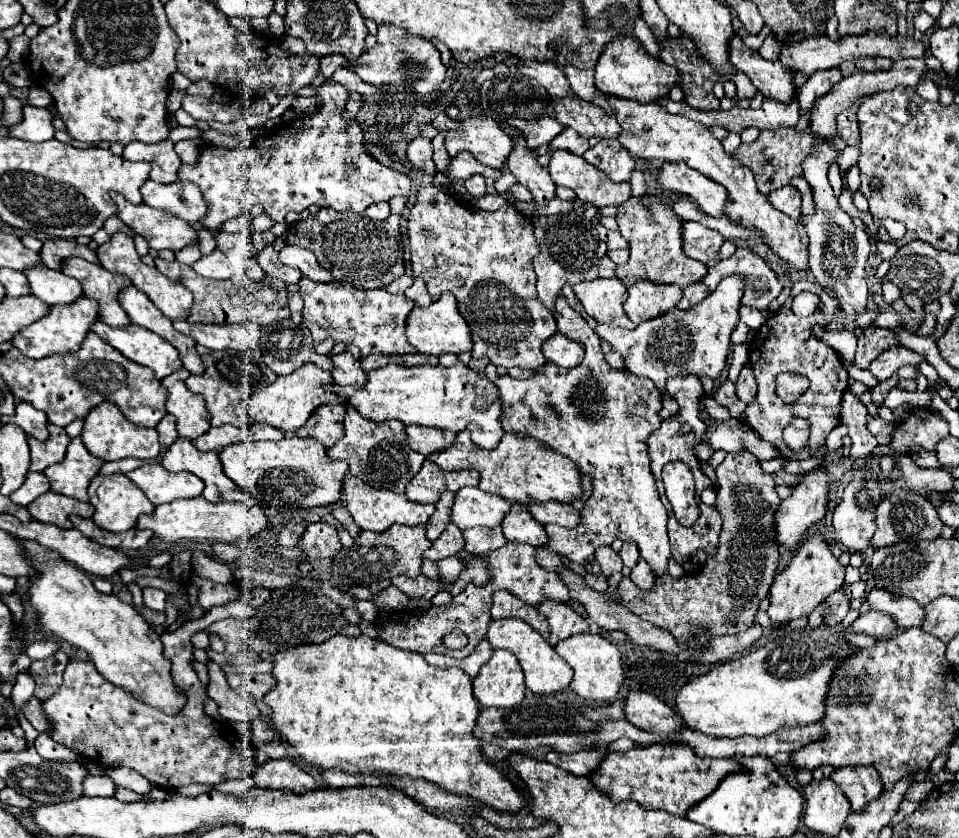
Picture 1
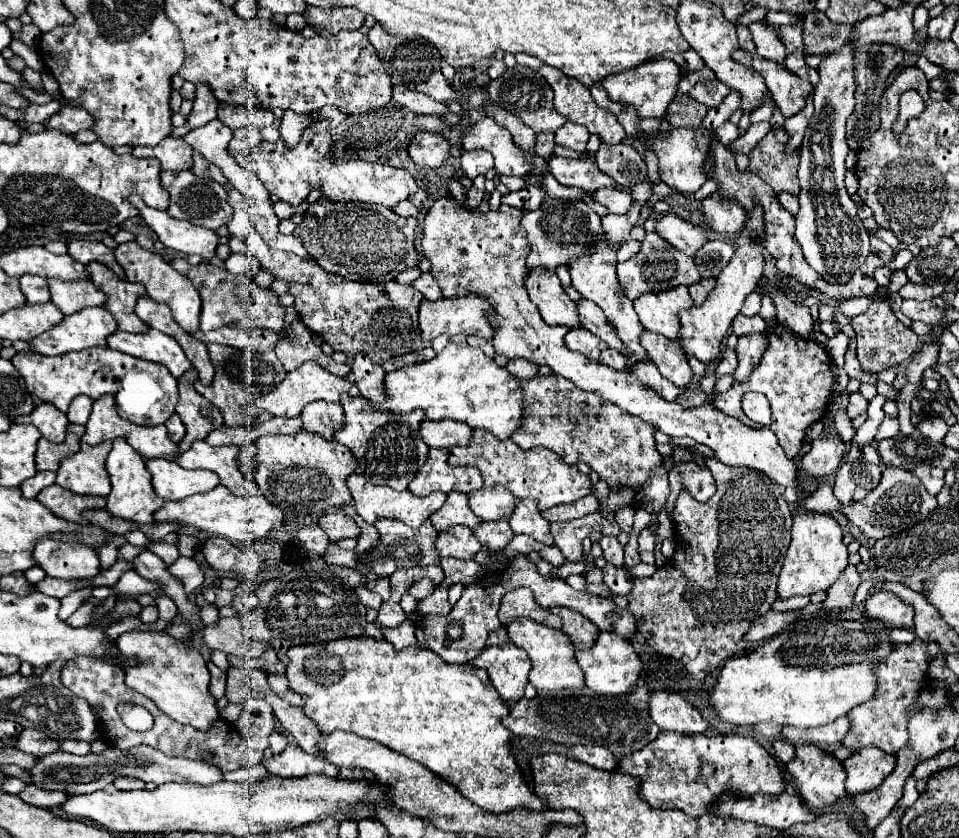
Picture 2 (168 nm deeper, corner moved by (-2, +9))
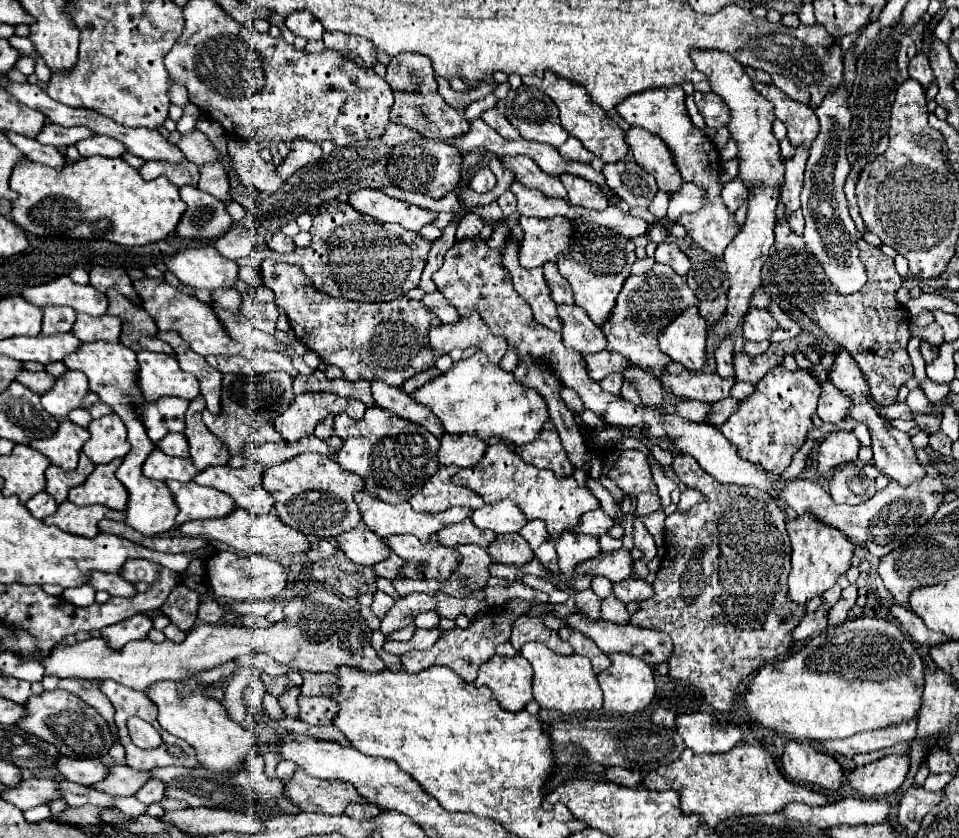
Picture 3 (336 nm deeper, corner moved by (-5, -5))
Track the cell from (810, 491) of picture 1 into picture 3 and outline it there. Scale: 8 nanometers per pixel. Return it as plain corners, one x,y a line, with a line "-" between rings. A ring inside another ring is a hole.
839,427
835,431
831,431
823,441
821,445
817,447
817,461
819,461
819,473
821,475
827,475
831,473
837,465
841,463
847,463
847,461
855,461
857,459
857,453
859,453
859,439

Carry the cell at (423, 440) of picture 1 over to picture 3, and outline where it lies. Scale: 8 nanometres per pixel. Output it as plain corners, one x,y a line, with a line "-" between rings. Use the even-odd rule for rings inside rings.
445,433
441,437
441,447
439,447
437,457
443,465
473,467
473,465
481,463
485,449
487,449
487,445
473,435

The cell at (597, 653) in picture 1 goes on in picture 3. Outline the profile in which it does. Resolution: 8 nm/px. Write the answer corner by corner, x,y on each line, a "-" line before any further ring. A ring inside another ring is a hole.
613,653
609,655
613,665
605,671
601,671
597,675
599,685
603,689
605,695
605,703
603,707
609,711
617,711
617,713
637,713
643,711
651,705
651,701
655,699
655,679
653,679
653,667
649,667
643,659
637,659
633,655
625,655
625,653

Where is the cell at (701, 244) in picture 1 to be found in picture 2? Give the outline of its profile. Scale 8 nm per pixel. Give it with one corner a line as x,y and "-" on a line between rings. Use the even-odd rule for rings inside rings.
676,213
662,215
656,223
656,233
686,255
694,255
708,241
706,227
694,225

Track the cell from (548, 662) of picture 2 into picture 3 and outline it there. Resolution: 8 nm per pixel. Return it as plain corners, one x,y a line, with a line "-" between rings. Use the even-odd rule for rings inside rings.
527,643
521,649
521,655
533,665
535,671
533,697
543,709
553,709
569,715
579,711
597,711
603,707
603,693
587,657
581,655
563,657
541,643

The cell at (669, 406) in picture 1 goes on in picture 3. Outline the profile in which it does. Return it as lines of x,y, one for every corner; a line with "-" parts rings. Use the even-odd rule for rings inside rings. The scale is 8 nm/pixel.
727,397
727,399
721,399
721,401
713,403
713,409
711,409
711,413
709,413
711,425
721,427
721,423
725,423
725,419
729,419
729,415
733,415
733,411
737,411
737,401
739,401
739,399

